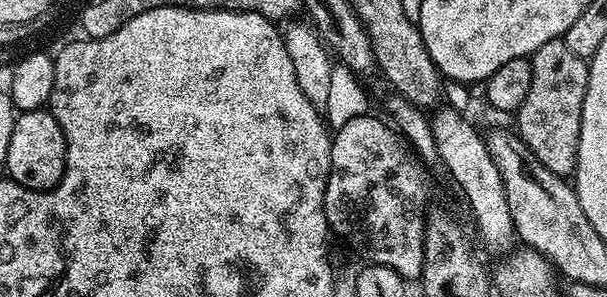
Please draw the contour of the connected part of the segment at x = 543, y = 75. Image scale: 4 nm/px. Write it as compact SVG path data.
M561 38L540 44L529 57L532 84L524 104L516 111L516 133L524 145L554 174L573 175L578 164L580 124L584 112L584 96L588 92L590 68L587 59L576 56Z

